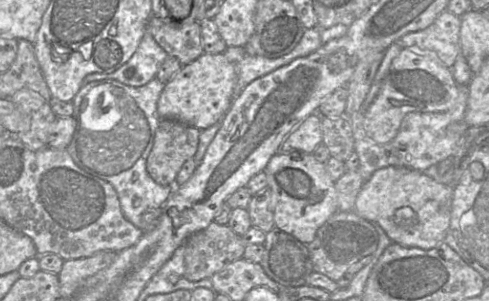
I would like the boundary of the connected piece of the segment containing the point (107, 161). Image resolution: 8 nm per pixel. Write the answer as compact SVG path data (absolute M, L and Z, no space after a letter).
M104 79L85 83L71 101L76 128L66 151L79 167L114 187L125 218L140 229L143 229L142 214L150 207L162 208L172 192L180 187L175 183L168 186L157 184L146 169L146 160L153 147L158 124L162 118L157 111L157 102L163 88L164 83L157 79L139 87Z

